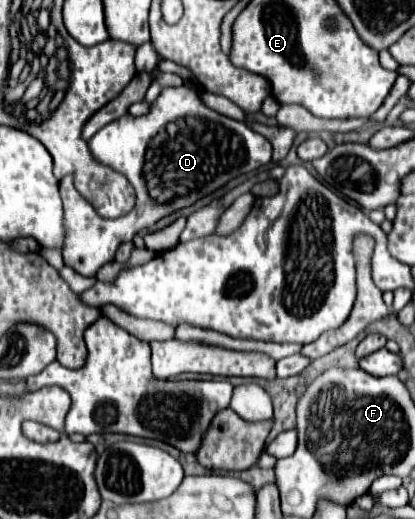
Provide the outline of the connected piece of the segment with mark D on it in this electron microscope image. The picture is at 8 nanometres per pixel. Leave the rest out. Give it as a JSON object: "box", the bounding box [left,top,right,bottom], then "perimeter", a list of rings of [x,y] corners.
{"box":[59,84,273,276],"perimeter":[[[187,84],[163,88],[147,116],[125,114],[121,120],[101,128],[89,140],[89,148],[101,162],[129,180],[137,200],[129,214],[109,220],[97,214],[93,204],[75,190],[73,178],[61,180],[59,188],[65,208],[65,226],[69,226],[63,260],[65,266],[71,266],[81,276],[95,276],[101,266],[113,260],[119,244],[133,240],[135,234],[151,228],[161,218],[193,206],[239,174],[269,164],[273,152],[271,142],[253,132],[245,122],[227,118],[203,106],[199,92]]]}

